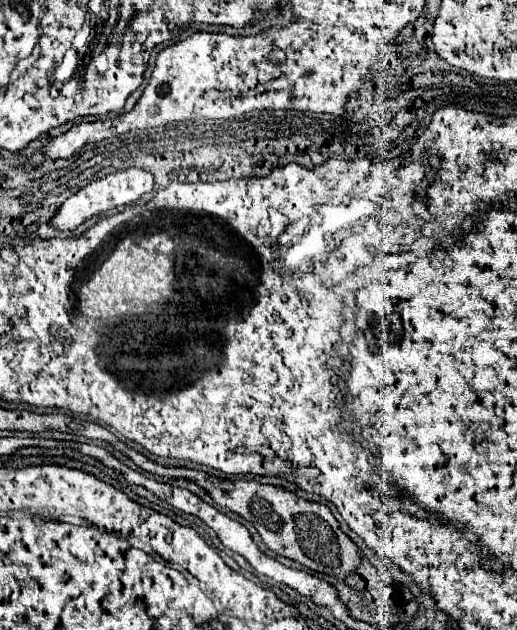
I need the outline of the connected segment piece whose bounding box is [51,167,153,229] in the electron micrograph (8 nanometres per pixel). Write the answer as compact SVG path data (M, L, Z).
M129 167L125 171L117 171L113 175L107 175L103 179L97 179L89 185L85 185L79 193L75 193L73 197L69 197L57 211L57 215L51 219L51 223L59 229L75 229L79 227L85 219L93 217L93 215L101 215L109 209L115 209L115 207L123 207L127 203L133 203L137 201L143 193L149 193L153 189L153 175L143 171L143 169L135 169L135 167Z

